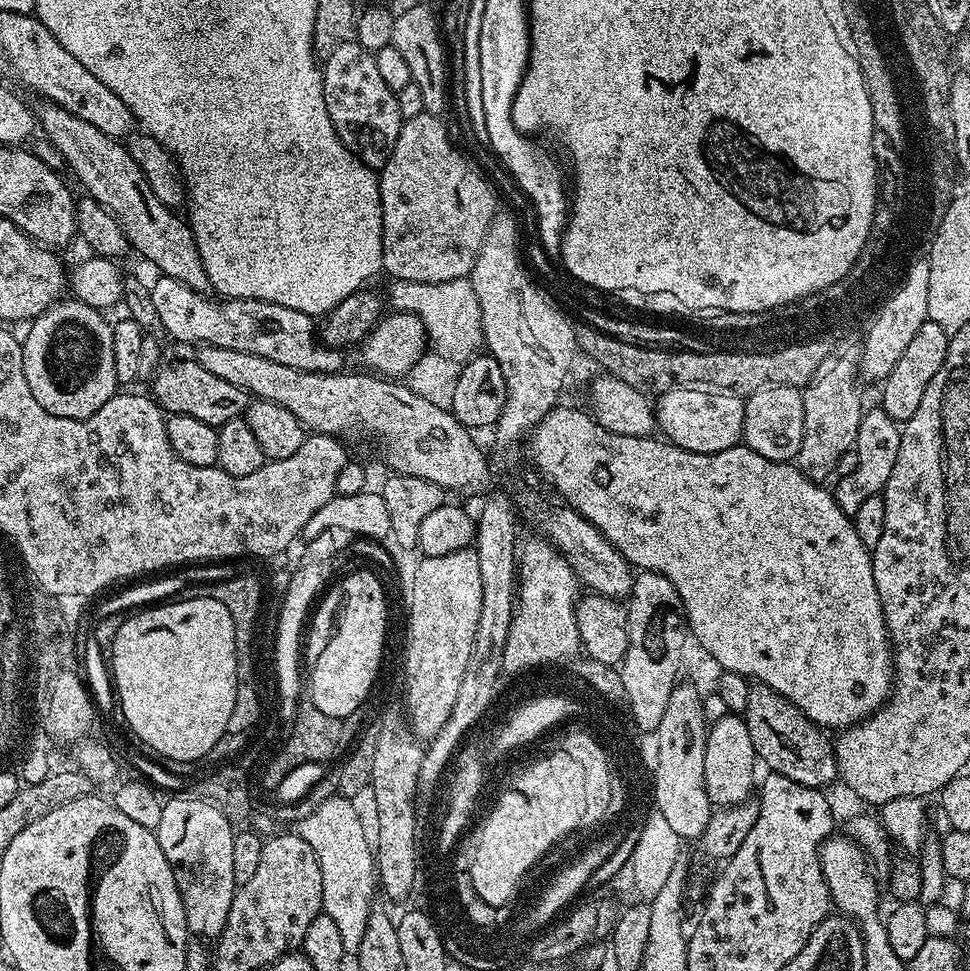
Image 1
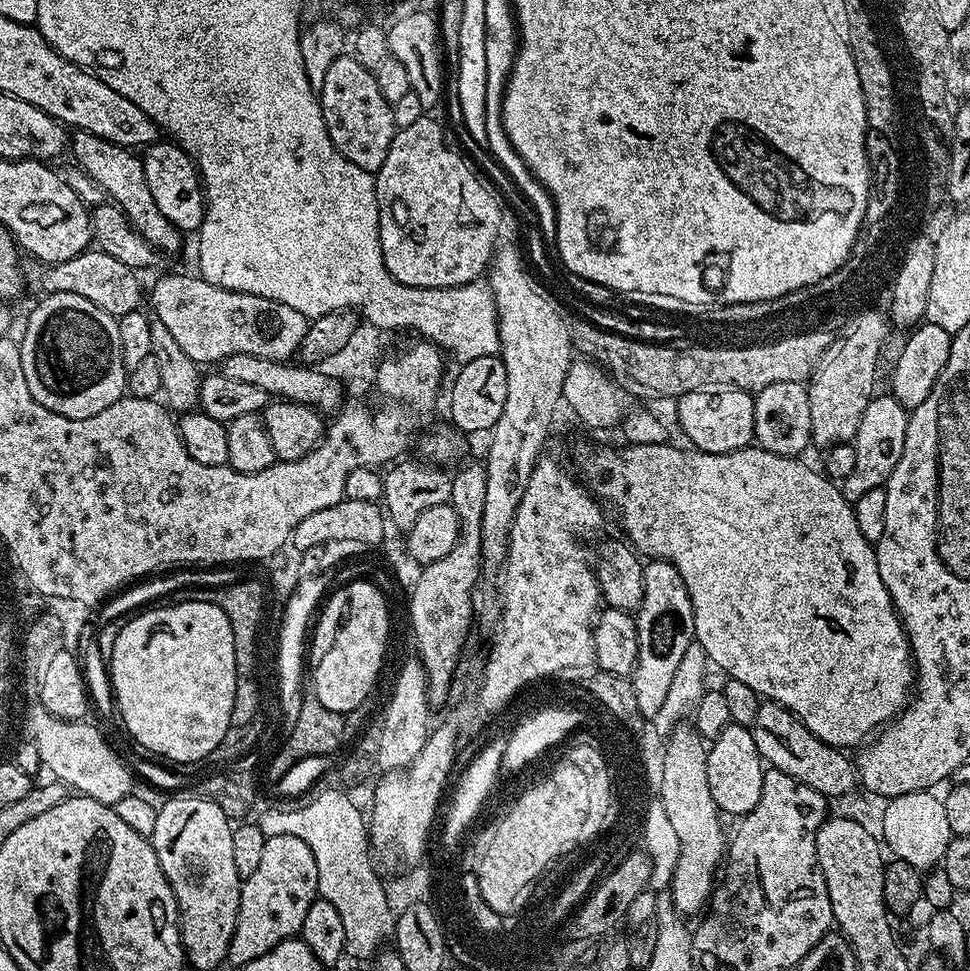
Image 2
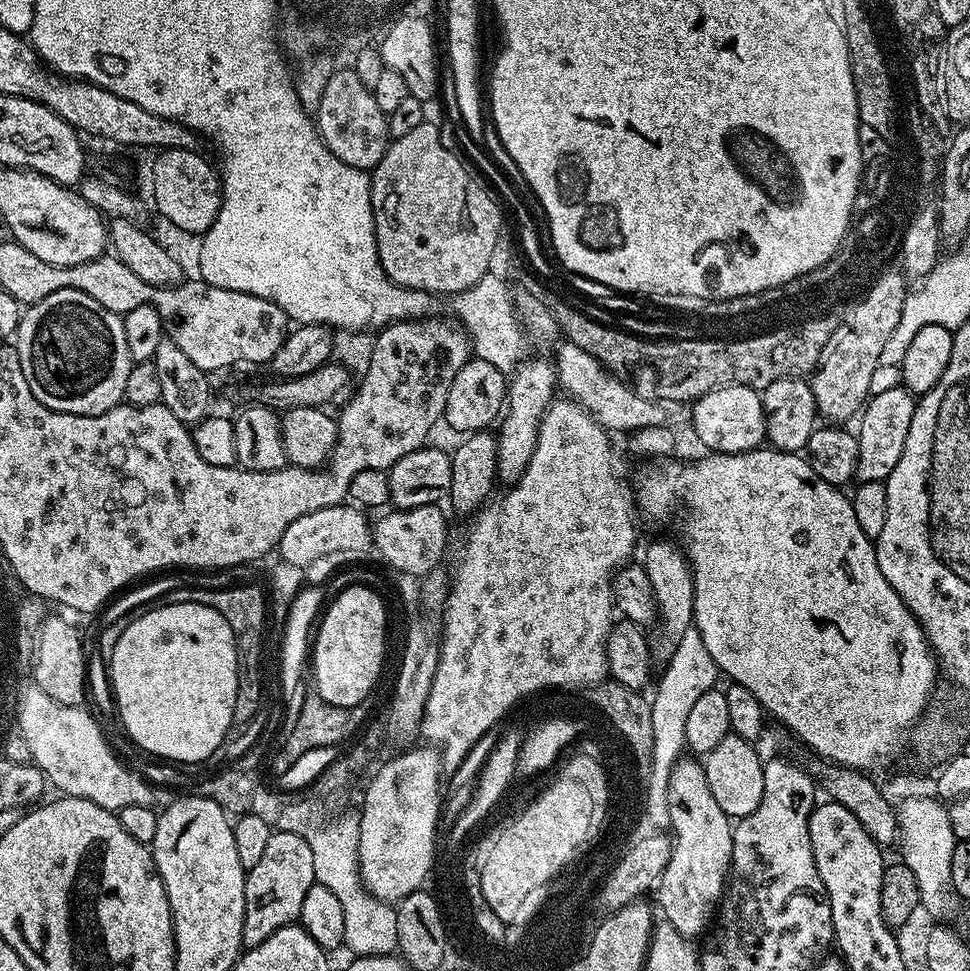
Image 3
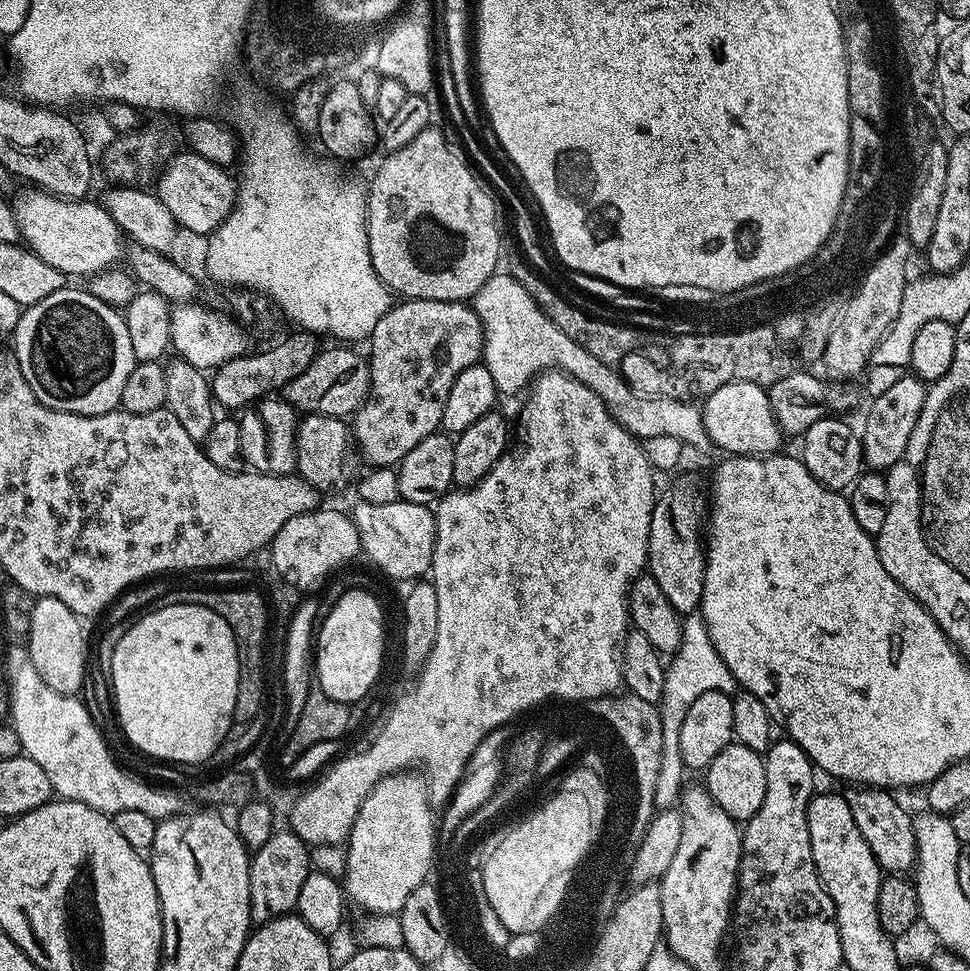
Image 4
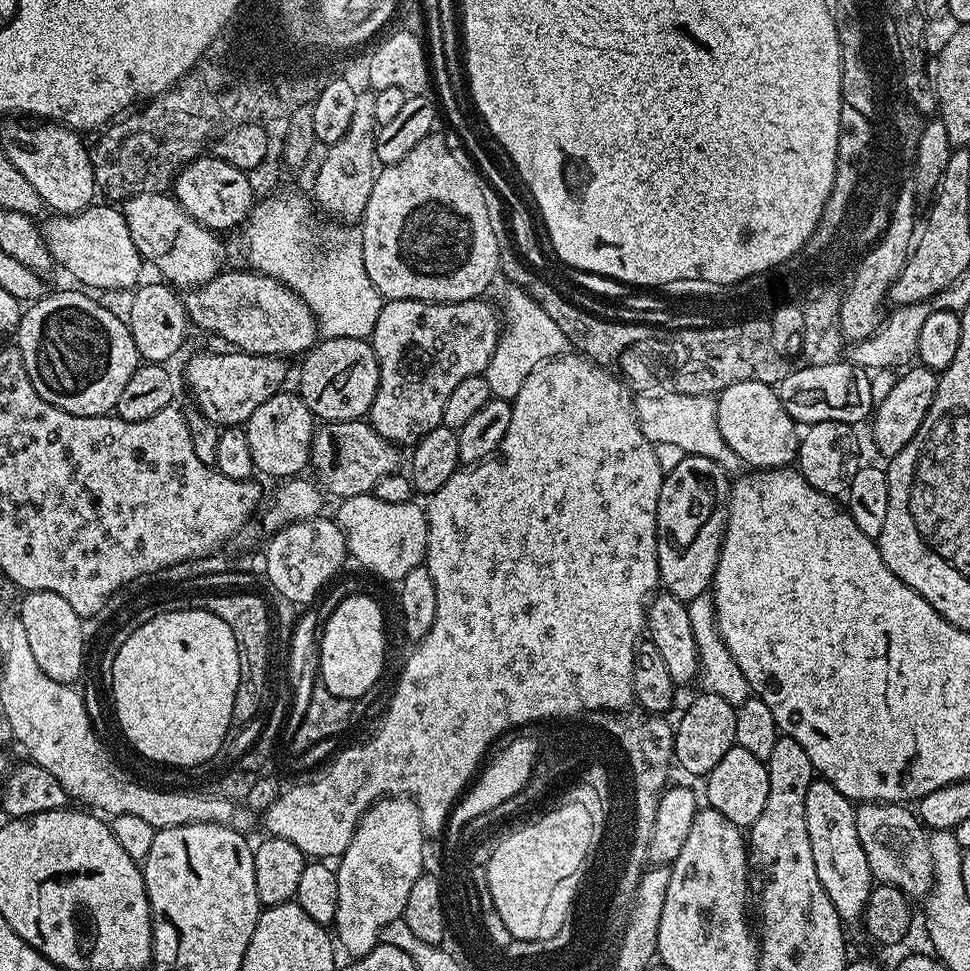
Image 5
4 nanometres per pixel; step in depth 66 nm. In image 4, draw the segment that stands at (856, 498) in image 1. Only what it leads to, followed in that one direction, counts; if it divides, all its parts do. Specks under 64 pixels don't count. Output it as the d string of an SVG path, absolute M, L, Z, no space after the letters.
M904 374L901 380L893 382L876 396L876 401L868 408L868 417L862 427L863 463L872 470L893 468L906 454L906 446L914 426L920 417L922 406L928 397L925 381L915 374Z

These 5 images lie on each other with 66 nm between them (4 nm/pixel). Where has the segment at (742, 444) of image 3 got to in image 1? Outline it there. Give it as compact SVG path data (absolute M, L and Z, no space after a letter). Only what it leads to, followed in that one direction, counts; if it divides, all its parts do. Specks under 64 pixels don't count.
M675 388L659 397L654 409L659 431L668 443L676 444L682 450L714 454L737 447L743 441L744 400L728 392L710 392L706 388Z

